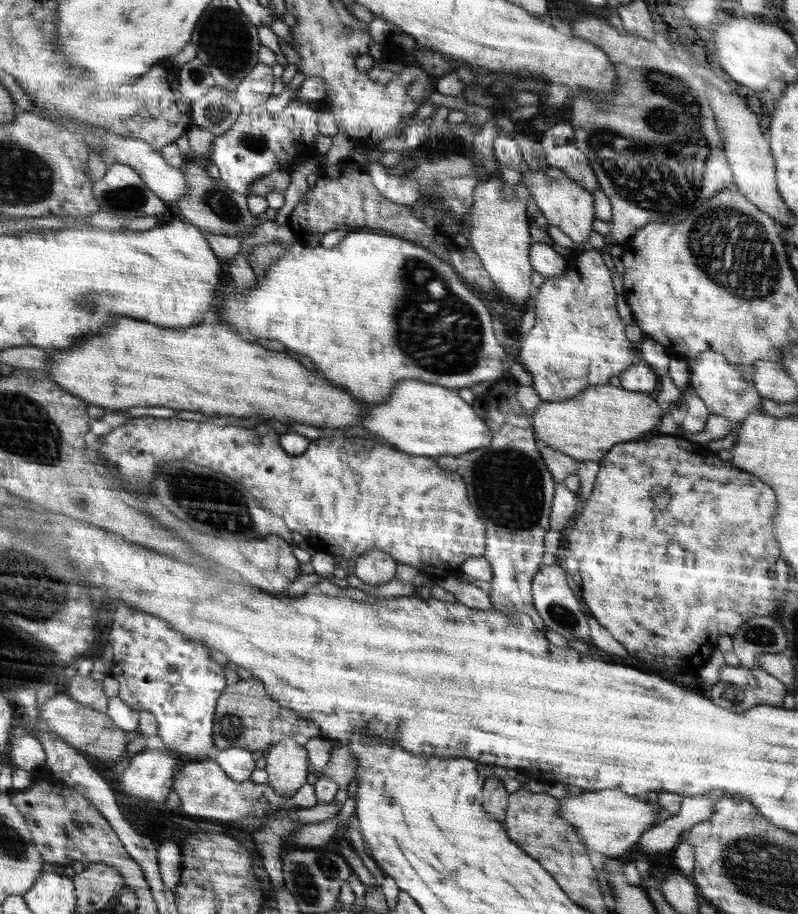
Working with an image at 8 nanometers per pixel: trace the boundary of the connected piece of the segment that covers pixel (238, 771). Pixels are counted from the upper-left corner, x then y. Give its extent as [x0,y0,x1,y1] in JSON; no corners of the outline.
[214,746,256,782]

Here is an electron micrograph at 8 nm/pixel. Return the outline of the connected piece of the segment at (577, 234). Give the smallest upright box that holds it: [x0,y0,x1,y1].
[520,165,595,244]

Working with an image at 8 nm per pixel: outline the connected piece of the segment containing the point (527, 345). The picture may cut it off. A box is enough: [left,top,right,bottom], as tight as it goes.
[516,248,634,402]

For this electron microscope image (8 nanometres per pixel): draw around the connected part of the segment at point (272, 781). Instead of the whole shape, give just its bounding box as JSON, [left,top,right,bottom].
[265,737,309,798]

